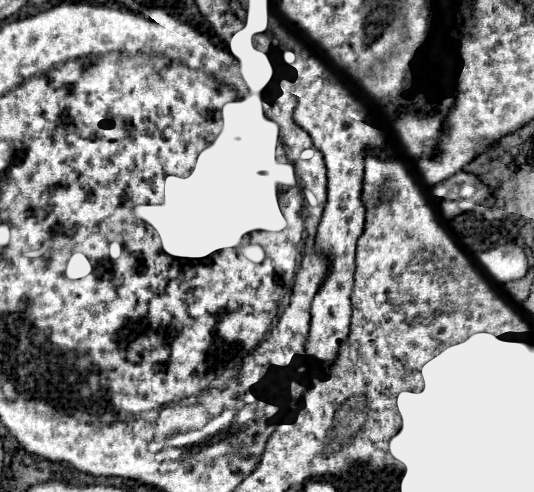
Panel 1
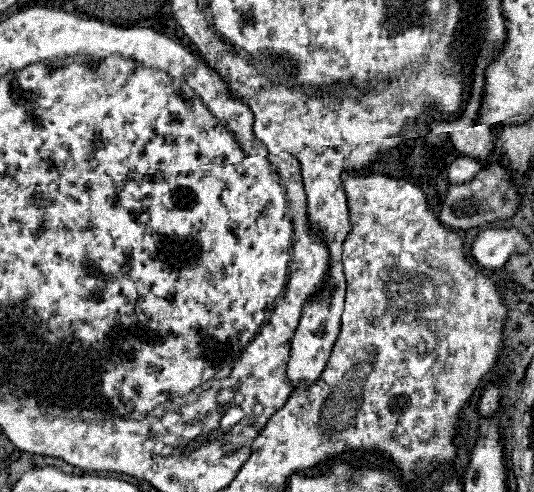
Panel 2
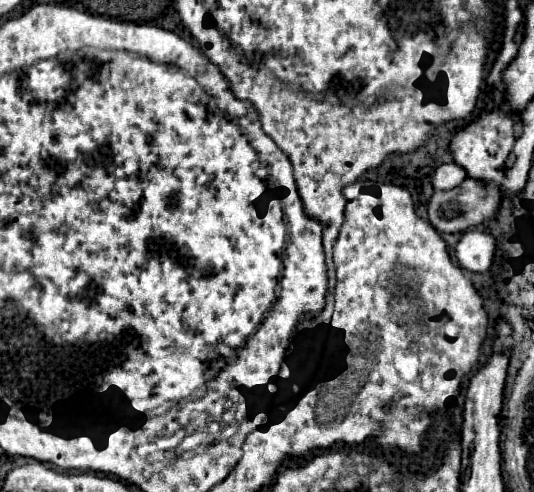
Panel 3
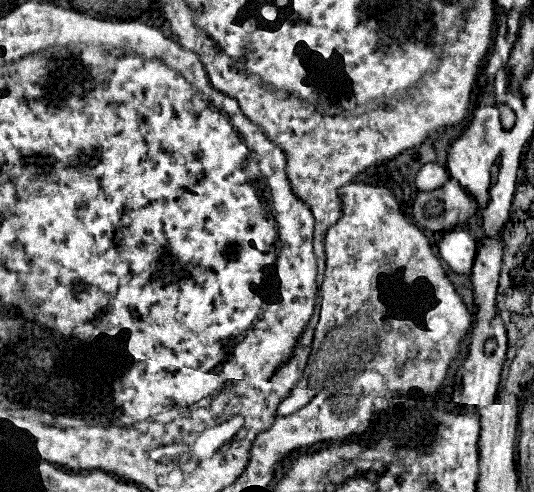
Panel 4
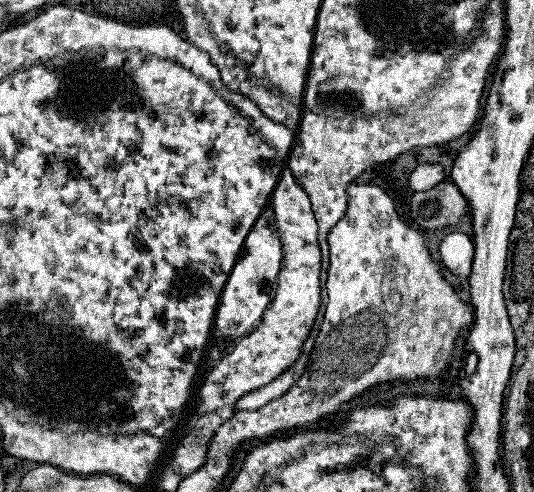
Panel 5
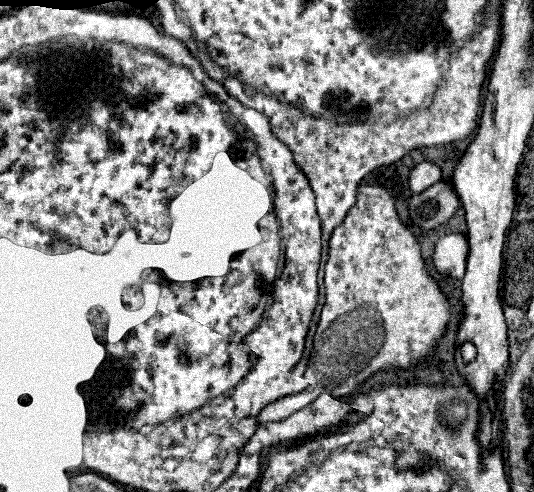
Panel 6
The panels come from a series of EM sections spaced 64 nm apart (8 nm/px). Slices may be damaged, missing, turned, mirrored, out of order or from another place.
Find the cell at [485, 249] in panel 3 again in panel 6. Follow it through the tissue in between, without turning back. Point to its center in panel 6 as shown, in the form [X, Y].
[452, 252]

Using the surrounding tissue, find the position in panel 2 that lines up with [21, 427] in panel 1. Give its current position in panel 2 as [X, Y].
[14, 422]

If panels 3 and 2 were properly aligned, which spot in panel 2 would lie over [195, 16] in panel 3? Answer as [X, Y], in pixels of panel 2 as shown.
[185, 18]

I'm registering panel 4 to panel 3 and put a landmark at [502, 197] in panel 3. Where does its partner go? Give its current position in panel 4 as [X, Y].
[490, 195]

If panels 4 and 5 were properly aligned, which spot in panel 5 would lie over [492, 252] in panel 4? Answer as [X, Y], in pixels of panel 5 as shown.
[495, 251]

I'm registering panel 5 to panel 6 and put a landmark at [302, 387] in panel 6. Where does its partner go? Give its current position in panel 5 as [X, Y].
[277, 378]

